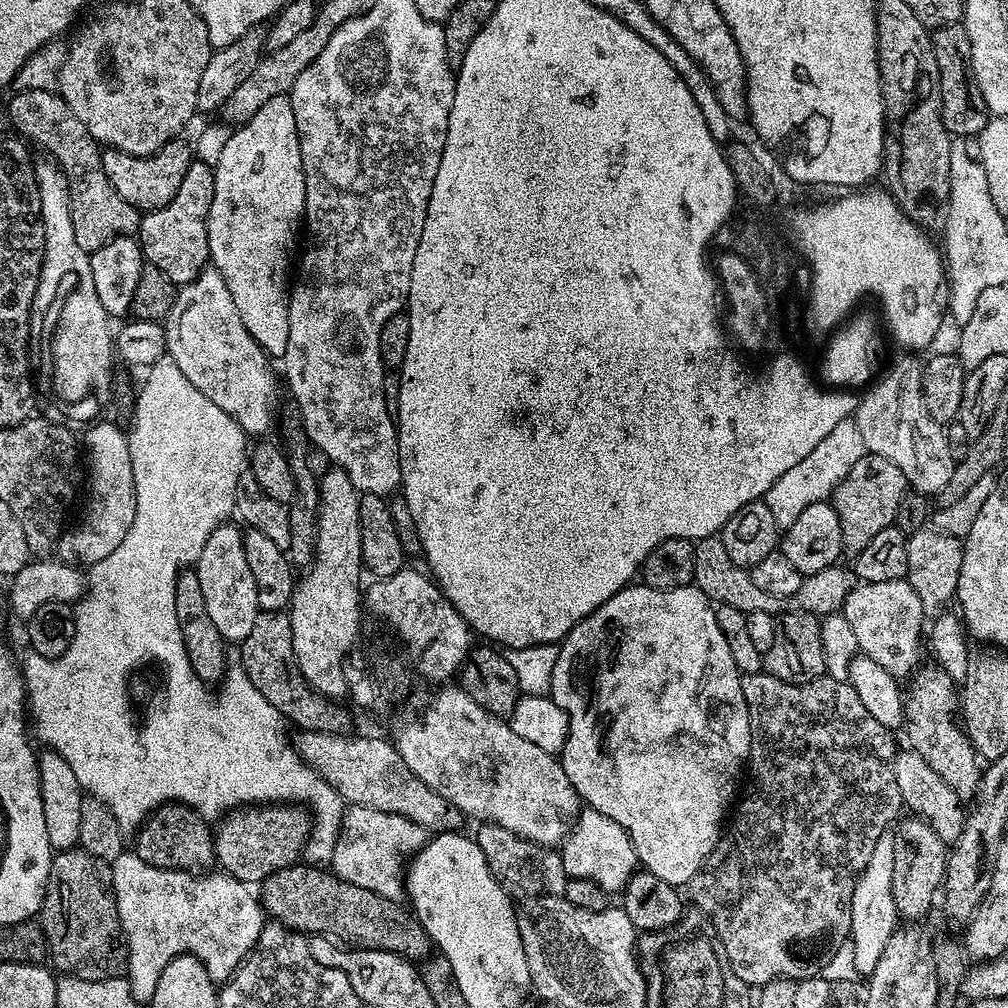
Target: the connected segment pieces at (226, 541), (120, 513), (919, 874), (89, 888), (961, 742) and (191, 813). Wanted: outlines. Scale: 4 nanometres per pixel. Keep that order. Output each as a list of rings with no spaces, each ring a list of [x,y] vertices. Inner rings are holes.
[[[225,522],[216,528],[206,546],[202,546],[200,556],[194,565],[194,575],[202,586],[202,598],[206,598],[206,614],[218,626],[225,642],[242,642],[250,630],[254,630],[254,618],[262,609],[260,607],[260,587],[250,574],[250,562],[246,562],[244,549],[244,532],[236,529],[232,522]]]
[[[93,423],[87,429],[89,432],[82,436],[83,451],[84,448],[88,451],[88,488],[92,491],[88,509],[85,510],[80,525],[77,528],[69,527],[61,535],[58,545],[61,561],[75,562],[80,566],[97,564],[106,558],[106,554],[112,553],[122,543],[122,538],[126,538],[126,530],[130,530],[130,522],[134,522],[136,513],[134,466],[130,458],[128,433],[116,424],[100,423]]]
[[[912,814],[907,818],[909,820],[901,819],[895,825],[896,832],[894,828],[891,833],[894,846],[894,906],[901,921],[920,922],[931,910],[932,903],[935,900],[937,903],[948,865],[949,849],[946,842],[938,838],[938,834],[934,834],[931,826],[919,816]]]
[[[79,846],[57,851],[52,857],[38,923],[48,943],[51,967],[57,973],[83,980],[109,980],[127,973],[128,944],[118,918],[109,861],[94,858]]]
[[[921,666],[906,684],[904,718],[908,728],[907,747],[930,764],[931,769],[953,788],[961,802],[975,797],[982,779],[982,764],[963,727],[958,723],[958,688],[939,666]]]
[[[169,802],[164,807],[156,809],[140,825],[134,839],[134,851],[142,864],[193,874],[207,873],[216,864],[216,847],[209,825],[204,817],[184,804]]]

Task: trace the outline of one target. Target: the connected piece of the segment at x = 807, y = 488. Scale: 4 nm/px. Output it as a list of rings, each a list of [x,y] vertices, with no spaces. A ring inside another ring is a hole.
[[[849,418],[838,422],[838,426],[834,426],[834,430],[830,430],[830,434],[826,434],[826,438],[822,438],[822,442],[818,442],[818,446],[814,446],[814,450],[810,450],[806,458],[802,458],[802,462],[798,462],[798,466],[786,470],[786,474],[782,474],[782,478],[778,478],[778,482],[774,482],[770,490],[766,490],[762,499],[770,514],[774,514],[777,529],[783,530],[794,526],[798,514],[802,514],[806,506],[825,503],[836,491],[842,478],[850,474],[854,462],[858,462],[858,458],[865,454],[862,434],[858,434],[855,419]]]

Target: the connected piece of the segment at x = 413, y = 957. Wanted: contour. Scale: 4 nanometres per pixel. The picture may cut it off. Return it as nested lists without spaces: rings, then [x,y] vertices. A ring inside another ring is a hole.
[[[297,862],[270,874],[262,882],[258,899],[275,923],[293,932],[335,938],[341,945],[353,948],[397,952],[413,962],[423,962],[434,952],[432,939],[411,911],[403,912],[401,905],[390,898],[351,885],[320,866]]]

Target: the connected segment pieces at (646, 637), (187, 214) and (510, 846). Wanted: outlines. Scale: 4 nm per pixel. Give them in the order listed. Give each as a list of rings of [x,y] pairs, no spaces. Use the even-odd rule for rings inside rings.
[[[643,582],[625,586],[605,604],[598,606],[598,610],[574,625],[560,644],[550,693],[552,700],[558,702],[558,706],[562,706],[562,710],[566,710],[568,715],[568,737],[563,752],[558,756],[560,765],[566,770],[566,778],[570,778],[574,790],[587,807],[593,808],[598,814],[606,814],[606,818],[614,818],[614,822],[618,822],[618,826],[626,830],[636,851],[639,867],[667,884],[684,886],[691,882],[694,874],[698,874],[706,858],[716,851],[716,845],[722,839],[722,825],[737,795],[752,741],[746,698],[742,698],[741,675],[738,666],[734,666],[734,657],[730,655],[730,646],[726,646],[726,638],[722,638],[722,630],[718,630],[716,608],[695,583],[681,584],[675,588],[652,588]]]
[[[200,158],[193,159],[190,170],[186,170],[186,178],[182,178],[182,186],[178,186],[178,194],[174,194],[166,206],[141,215],[138,239],[145,261],[158,266],[158,270],[177,286],[189,284],[209,267],[208,215],[210,202],[214,202],[215,177],[209,161],[207,164]]]
[[[481,823],[474,832],[476,845],[482,850],[494,878],[504,888],[509,896],[516,898],[531,898],[534,896],[563,896],[564,888],[570,877],[562,866],[559,851],[543,844],[535,844],[532,840],[523,840],[516,836],[506,826]]]

